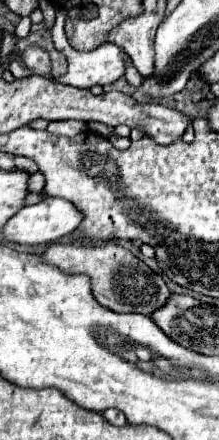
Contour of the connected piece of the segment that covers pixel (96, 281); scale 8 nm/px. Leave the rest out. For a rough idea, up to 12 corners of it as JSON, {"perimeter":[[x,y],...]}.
{"perimeter":[[113,242],[51,244],[41,256],[87,274],[97,302],[151,316],[171,290]]}

